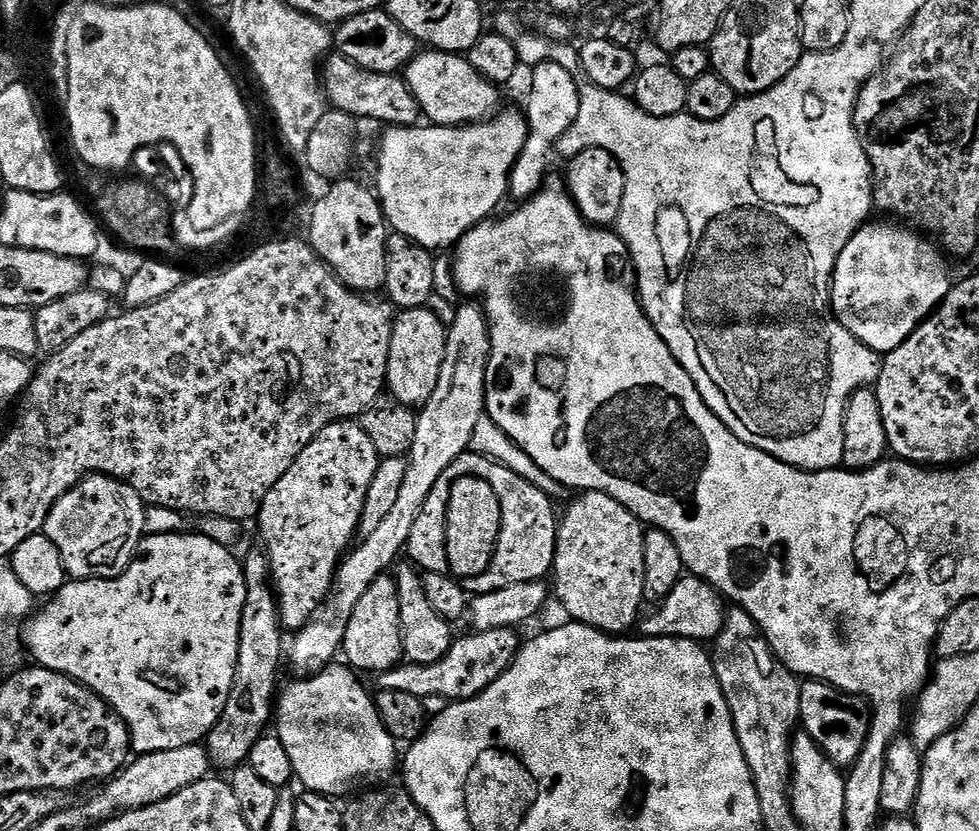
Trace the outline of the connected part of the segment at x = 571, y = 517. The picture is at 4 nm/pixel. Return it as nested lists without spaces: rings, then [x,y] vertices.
[[[585,492],[568,508],[568,513],[563,513],[562,519],[559,521],[556,529],[556,563],[554,565],[554,577],[556,576],[556,588],[554,584],[554,596],[560,599],[560,604],[569,612],[571,619],[577,624],[585,624],[591,628],[596,628],[600,632],[609,634],[628,634],[628,632],[637,627],[638,621],[641,619],[642,611],[640,607],[646,604],[644,594],[644,571],[646,570],[646,558],[644,557],[644,533],[645,525],[641,524],[640,519],[630,510],[626,510],[626,506],[622,506],[614,498],[610,498],[601,492]]]

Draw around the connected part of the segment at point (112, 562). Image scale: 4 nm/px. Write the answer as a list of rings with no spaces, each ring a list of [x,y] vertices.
[[[93,474],[79,480],[52,507],[42,531],[54,546],[58,546],[58,554],[62,554],[62,562],[72,580],[113,580],[124,573],[138,555],[140,542],[146,535],[145,511],[144,499],[129,484],[123,484],[113,476]]]

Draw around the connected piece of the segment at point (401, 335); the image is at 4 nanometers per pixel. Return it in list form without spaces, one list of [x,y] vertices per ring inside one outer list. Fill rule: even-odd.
[[[428,306],[403,309],[392,325],[386,388],[391,399],[413,410],[427,404],[434,394],[434,386],[438,386],[438,374],[442,374],[442,362],[446,358],[448,324],[440,321],[439,314],[430,309]]]

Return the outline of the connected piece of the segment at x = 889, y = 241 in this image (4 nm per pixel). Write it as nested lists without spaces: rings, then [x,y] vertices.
[[[869,222],[855,232],[846,242],[832,275],[832,309],[838,322],[877,354],[887,354],[902,346],[916,327],[940,307],[954,283],[945,253],[927,235],[900,222],[888,223],[892,224]]]

